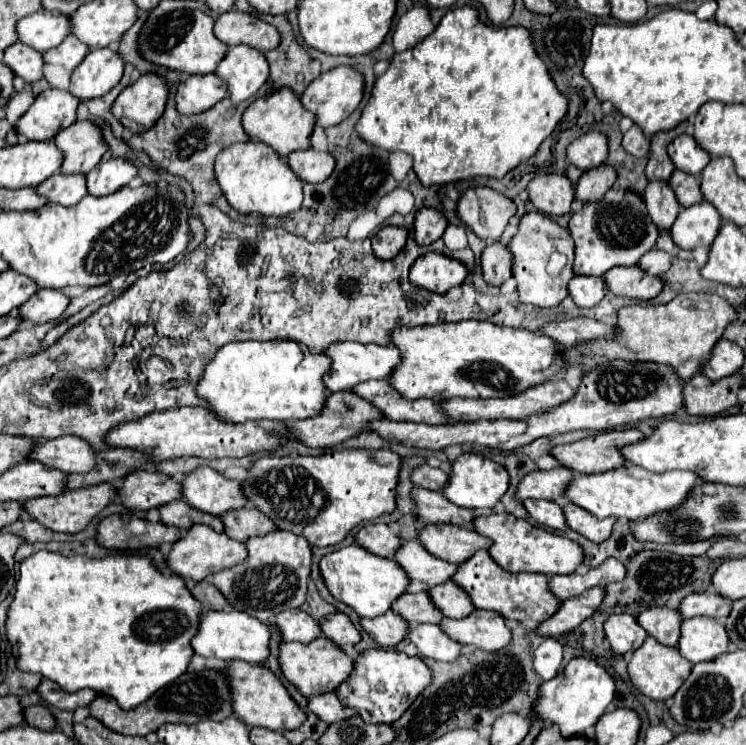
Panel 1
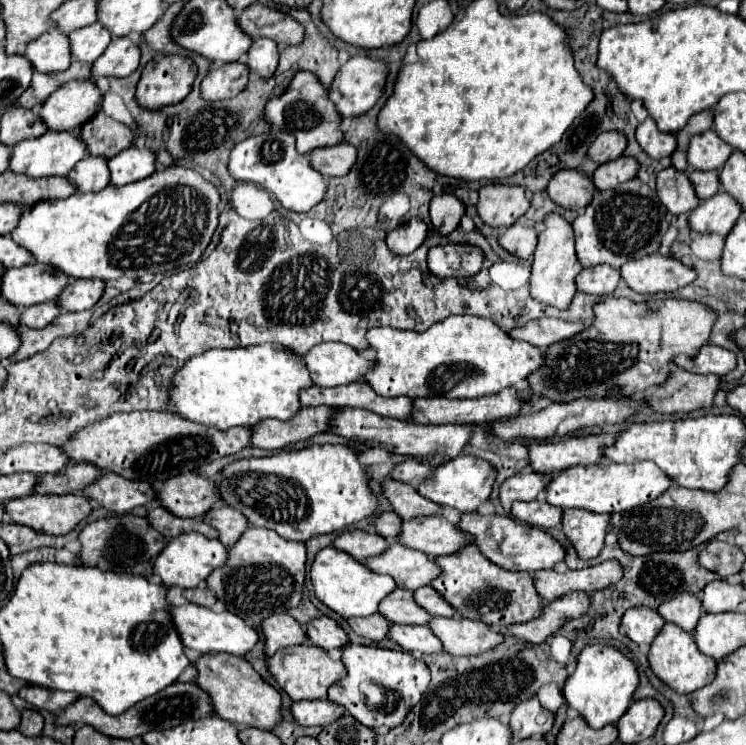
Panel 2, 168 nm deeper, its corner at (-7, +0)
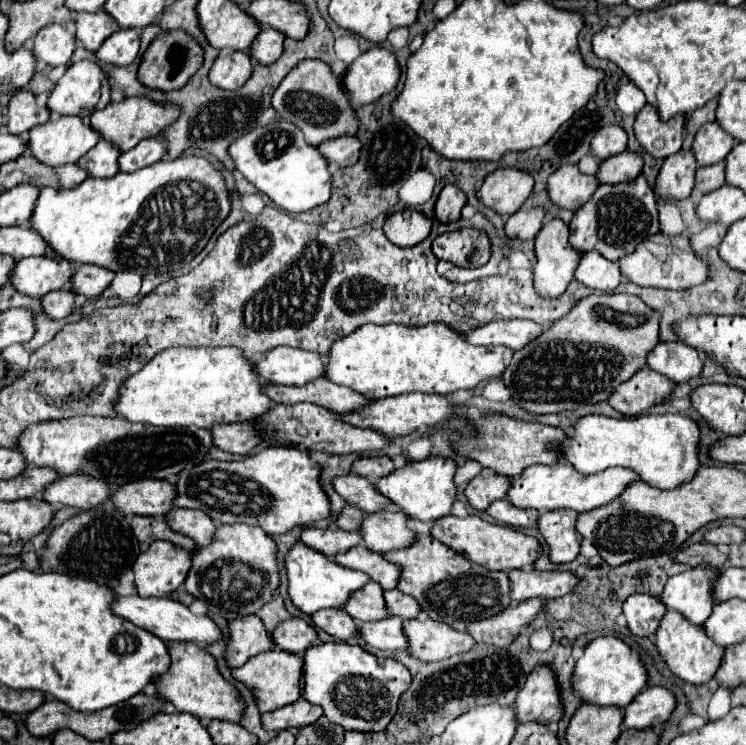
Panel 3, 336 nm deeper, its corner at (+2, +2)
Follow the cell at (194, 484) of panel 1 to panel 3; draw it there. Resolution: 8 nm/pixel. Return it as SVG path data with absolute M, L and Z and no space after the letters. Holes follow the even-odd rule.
M135 480L121 486L111 502L125 516L155 516L161 518L173 510L173 500L177 498L177 488L169 480Z

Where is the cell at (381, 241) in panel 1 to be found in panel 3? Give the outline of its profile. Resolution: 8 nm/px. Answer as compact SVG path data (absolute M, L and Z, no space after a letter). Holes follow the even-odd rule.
M399 210L387 216L385 236L397 246L415 246L431 232L431 220L415 210Z

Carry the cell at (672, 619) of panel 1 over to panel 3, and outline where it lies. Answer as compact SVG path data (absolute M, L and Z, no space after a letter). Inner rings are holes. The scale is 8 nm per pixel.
M697 566L693 570L675 574L667 580L661 602L669 610L681 612L681 616L685 616L691 624L703 624L711 614L711 582L717 578L717 574L719 570L709 566Z

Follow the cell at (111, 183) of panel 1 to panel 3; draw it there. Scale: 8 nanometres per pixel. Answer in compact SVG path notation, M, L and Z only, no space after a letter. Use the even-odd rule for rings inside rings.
M145 138L131 150L119 156L119 172L135 172L139 168L159 162L167 152L167 142L163 138Z

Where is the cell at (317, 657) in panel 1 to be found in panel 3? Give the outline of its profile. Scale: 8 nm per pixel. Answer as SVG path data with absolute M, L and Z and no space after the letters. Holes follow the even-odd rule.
M279 648L261 652L261 654L253 656L245 666L233 668L235 680L241 680L247 688L253 690L261 714L273 712L273 710L287 706L287 704L293 704L301 698L301 686L299 686L301 672L303 672L303 658L293 656L293 652L281 652Z

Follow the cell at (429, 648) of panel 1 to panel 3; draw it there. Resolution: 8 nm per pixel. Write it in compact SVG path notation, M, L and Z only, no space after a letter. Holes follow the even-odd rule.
M389 616L375 622L363 622L359 624L359 634L365 638L365 642L379 650L405 650L407 642L403 632L403 620L397 620L397 616Z

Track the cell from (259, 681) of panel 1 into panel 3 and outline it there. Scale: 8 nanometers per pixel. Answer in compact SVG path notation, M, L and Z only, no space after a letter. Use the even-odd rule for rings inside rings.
M193 642L171 644L169 654L173 658L169 672L157 678L159 682L159 696L169 700L177 712L189 712L203 722L209 720L227 720L227 722L241 722L241 712L245 710L245 702L239 696L239 690L227 682L221 672L217 670L217 660Z

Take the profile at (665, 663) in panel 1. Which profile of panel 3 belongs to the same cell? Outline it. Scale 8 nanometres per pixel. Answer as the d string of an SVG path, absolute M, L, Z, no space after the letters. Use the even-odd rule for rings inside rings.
M667 610L657 632L655 632L655 646L659 656L663 658L663 662L667 664L667 668L679 676L685 682L691 684L707 684L713 678L713 672L719 668L721 658L723 658L723 648L713 644L713 640L709 640L705 636L703 626L695 626L691 622L687 622L679 612Z

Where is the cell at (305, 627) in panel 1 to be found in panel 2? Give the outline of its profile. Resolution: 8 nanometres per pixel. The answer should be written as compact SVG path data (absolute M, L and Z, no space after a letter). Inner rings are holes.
M286 612L264 618L260 622L260 632L264 636L266 658L274 656L274 652L280 648L302 644L306 640L306 636L302 634L302 626L298 626L298 622L294 622L294 618L288 618Z

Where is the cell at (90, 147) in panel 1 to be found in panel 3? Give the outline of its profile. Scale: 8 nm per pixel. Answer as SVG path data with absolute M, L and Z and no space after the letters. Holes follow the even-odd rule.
M125 98L117 104L111 102L103 110L95 110L91 114L93 130L97 130L101 134L101 138L115 144L115 148L119 148L121 152L133 148L143 138L151 138L151 136L161 134L175 120L177 120L177 108L171 108L165 104L155 104L145 98Z

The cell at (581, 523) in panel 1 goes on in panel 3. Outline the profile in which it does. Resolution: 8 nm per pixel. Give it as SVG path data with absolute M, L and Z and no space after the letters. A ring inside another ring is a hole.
M543 512L539 518L539 532L545 536L555 564L573 562L579 556L583 536L577 532L577 512Z

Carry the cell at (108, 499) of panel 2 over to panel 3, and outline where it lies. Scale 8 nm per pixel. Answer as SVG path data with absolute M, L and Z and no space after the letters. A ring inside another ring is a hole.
M77 474L55 480L49 488L45 488L43 500L47 500L49 504L63 504L81 510L91 510L103 504L105 500L109 500L111 494L113 492L109 484L105 484L105 480Z

